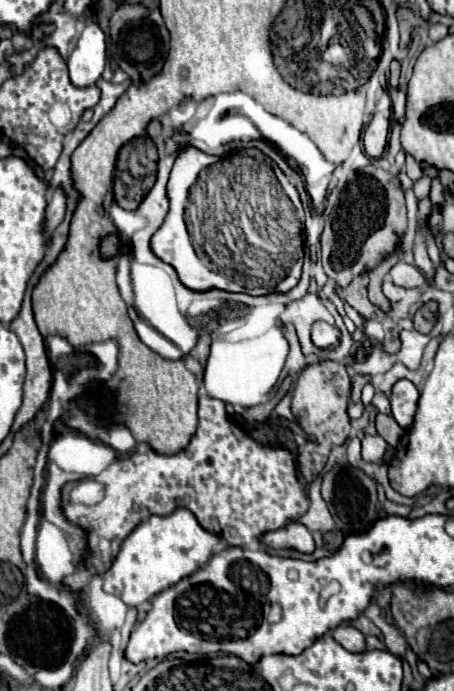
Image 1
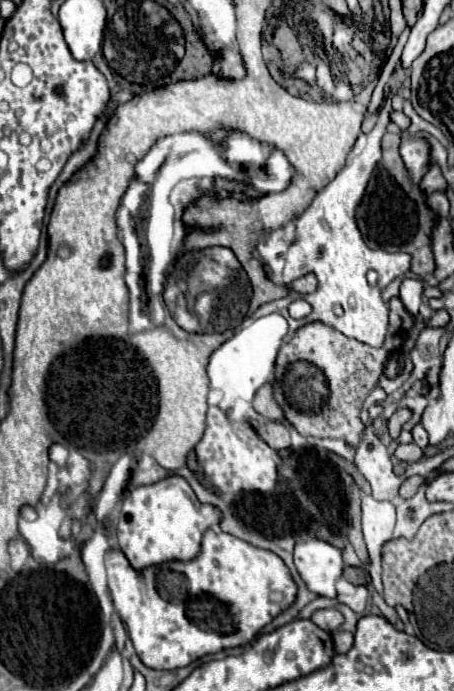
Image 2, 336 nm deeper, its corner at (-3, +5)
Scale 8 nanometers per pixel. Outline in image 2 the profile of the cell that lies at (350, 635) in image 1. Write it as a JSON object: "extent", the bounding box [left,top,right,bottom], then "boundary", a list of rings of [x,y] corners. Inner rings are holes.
{"extent":[312,609,344,633],"boundary":[[[322,609],[322,611],[316,611],[314,615],[312,615],[312,621],[320,627],[320,629],[324,629],[324,631],[328,631],[328,633],[332,633],[332,631],[336,631],[336,629],[340,629],[340,625],[344,623],[344,615],[338,611],[338,609]]]}

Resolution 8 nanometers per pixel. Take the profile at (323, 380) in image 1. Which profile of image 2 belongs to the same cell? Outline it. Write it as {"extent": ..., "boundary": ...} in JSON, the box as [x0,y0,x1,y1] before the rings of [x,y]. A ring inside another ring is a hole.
{"extent":[276,297,414,445],"boundary":[[[392,297],[388,301],[388,309],[396,311],[396,319],[390,319],[388,335],[380,349],[374,349],[356,339],[348,339],[340,331],[336,331],[324,323],[318,323],[318,321],[300,327],[294,333],[294,337],[286,345],[282,345],[282,349],[278,353],[278,361],[276,361],[278,367],[288,369],[296,361],[306,361],[324,373],[324,377],[328,381],[328,389],[330,389],[328,401],[316,413],[300,413],[300,425],[294,425],[294,427],[302,435],[346,439],[352,445],[360,443],[362,431],[364,431],[364,423],[358,417],[360,409],[362,409],[362,401],[378,385],[378,377],[382,375],[382,367],[384,367],[388,355],[394,349],[402,347],[402,343],[408,335],[408,329],[414,325],[414,317],[406,311],[406,307],[402,305],[402,301],[398,297]]]}

